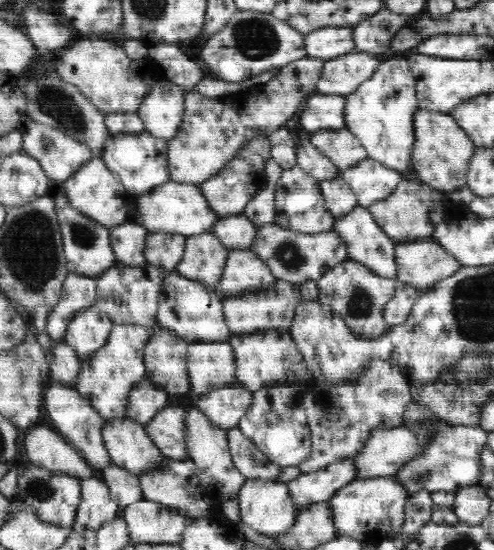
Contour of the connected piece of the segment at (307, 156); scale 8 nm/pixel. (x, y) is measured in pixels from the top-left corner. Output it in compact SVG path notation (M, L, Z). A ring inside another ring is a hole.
M302 140L296 148L296 160L298 167L320 182L335 180L342 171L308 140Z

